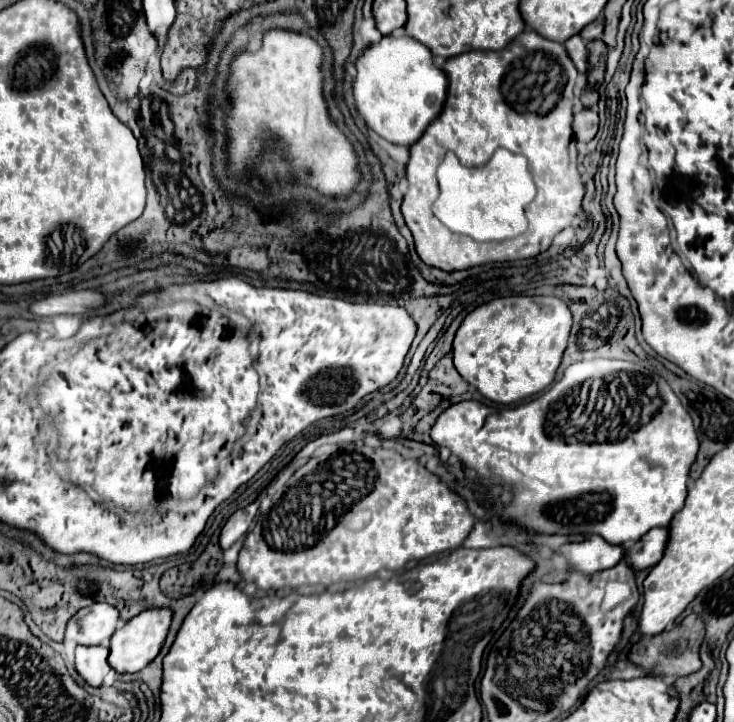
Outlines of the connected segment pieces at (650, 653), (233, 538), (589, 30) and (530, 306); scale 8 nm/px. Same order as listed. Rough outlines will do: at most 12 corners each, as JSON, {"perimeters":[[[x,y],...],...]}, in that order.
{"perimeters":[[[684,617],[632,645],[628,661],[652,677],[700,669],[704,623]],[[238,511],[222,527],[220,547],[228,549],[244,537],[250,517]],[[598,19],[582,29],[586,41],[602,39],[604,21]],[[498,297],[466,315],[454,367],[518,403],[556,377],[572,327],[558,297]]]}

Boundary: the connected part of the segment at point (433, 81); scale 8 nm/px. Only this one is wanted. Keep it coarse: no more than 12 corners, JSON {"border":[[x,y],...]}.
{"border":[[386,35],[358,57],[368,129],[408,147],[448,79],[430,49]]}

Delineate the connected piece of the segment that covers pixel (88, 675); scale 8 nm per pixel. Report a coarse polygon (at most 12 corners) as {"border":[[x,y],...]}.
{"border":[[76,647],[76,671],[102,687],[110,671],[108,647]]}

